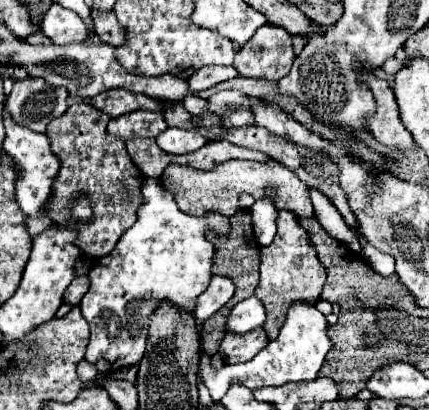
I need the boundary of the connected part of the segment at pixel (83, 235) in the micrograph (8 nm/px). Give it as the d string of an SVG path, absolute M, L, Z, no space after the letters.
M78 103L70 105L62 117L49 123L46 131L50 149L58 157L62 167L58 171L58 177L54 177L46 215L52 219L52 223L66 221L66 217L70 217L70 205L74 203L74 197L88 197L94 221L78 229L78 241L74 243L94 259L100 259L114 249L120 235L134 225L138 207L142 205L144 175L130 161L126 143L106 133L108 121L110 117L106 117L102 111L90 109L88 103Z

